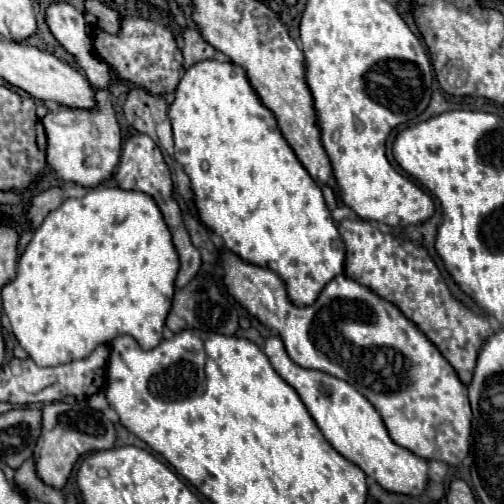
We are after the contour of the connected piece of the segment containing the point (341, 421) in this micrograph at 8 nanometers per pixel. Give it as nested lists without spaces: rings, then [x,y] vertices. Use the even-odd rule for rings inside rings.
[[[276,335],[266,341],[264,353],[268,355],[278,375],[296,389],[302,403],[310,411],[312,419],[320,427],[322,435],[340,455],[344,455],[354,465],[358,465],[368,477],[374,477],[380,483],[380,487],[388,493],[402,493],[402,495],[418,497],[426,491],[428,461],[392,441],[380,413],[360,391],[356,391],[348,381],[338,379],[330,373],[316,371],[316,369],[304,369],[296,365],[288,357],[284,343]]]

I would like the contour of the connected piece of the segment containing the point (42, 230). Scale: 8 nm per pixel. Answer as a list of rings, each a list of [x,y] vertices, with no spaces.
[[[94,189],[94,191],[88,191],[80,199],[66,199],[56,211],[50,211],[48,217],[42,221],[42,225],[36,229],[32,241],[28,243],[26,251],[22,253],[22,257],[18,261],[16,277],[8,285],[4,285],[4,289],[2,289],[4,313],[10,319],[10,325],[12,325],[12,331],[16,335],[18,343],[30,355],[30,359],[40,367],[54,367],[54,365],[68,363],[72,359],[84,359],[94,351],[96,345],[108,343],[118,335],[132,335],[142,349],[154,349],[162,341],[162,327],[164,327],[166,315],[170,311],[170,303],[172,303],[172,295],[174,295],[174,279],[176,279],[178,267],[180,267],[178,253],[172,245],[170,231],[168,231],[168,227],[162,219],[162,213],[152,197],[148,197],[146,193],[140,193],[140,191]]]

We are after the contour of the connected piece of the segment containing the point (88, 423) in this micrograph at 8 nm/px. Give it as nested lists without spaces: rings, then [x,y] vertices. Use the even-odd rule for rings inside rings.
[[[56,401],[50,405],[42,407],[42,435],[40,441],[36,443],[34,449],[34,465],[36,465],[36,475],[50,487],[54,489],[62,489],[74,463],[78,461],[80,455],[90,453],[90,451],[100,451],[100,449],[110,449],[114,445],[114,425],[112,421],[108,421],[100,411],[94,411],[90,407],[82,407],[80,403],[64,403],[64,401]]]

